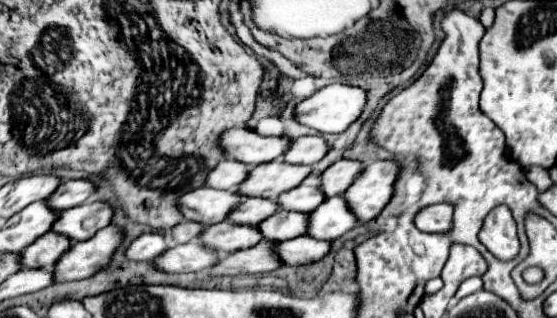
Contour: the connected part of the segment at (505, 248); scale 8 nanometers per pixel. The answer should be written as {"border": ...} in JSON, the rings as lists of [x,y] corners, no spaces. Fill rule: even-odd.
{"border":[[[507,206],[493,208],[487,216],[479,240],[499,258],[499,260],[511,260],[519,252],[519,238],[517,238],[517,224],[511,216],[511,210]]]}

